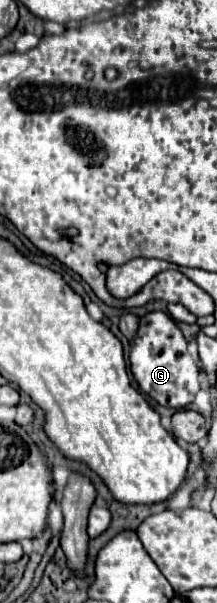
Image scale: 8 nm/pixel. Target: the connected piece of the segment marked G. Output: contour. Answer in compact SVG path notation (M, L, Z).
M150 311L140 317L138 335L130 343L130 371L138 387L162 407L184 409L200 391L200 369L188 351L182 331L166 311Z

